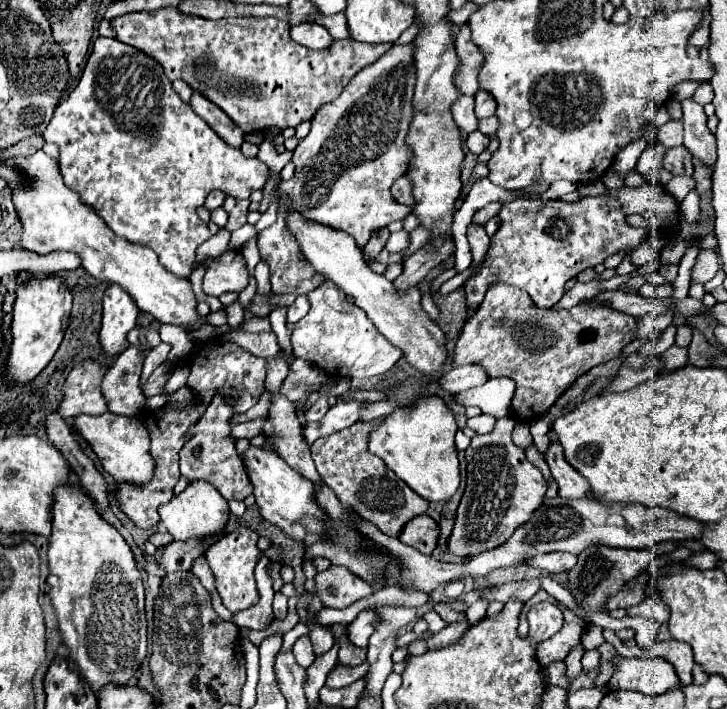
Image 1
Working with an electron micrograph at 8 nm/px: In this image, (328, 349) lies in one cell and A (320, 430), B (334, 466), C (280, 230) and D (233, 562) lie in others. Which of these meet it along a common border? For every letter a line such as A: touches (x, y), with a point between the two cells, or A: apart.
A: apart
B: apart
C: touches (315, 287)
D: apart

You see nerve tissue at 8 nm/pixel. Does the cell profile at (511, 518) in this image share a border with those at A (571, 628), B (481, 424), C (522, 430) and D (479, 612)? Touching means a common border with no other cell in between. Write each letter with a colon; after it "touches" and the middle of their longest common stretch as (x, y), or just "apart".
A: apart
B: touches (490, 430)
C: touches (511, 437)
D: apart

